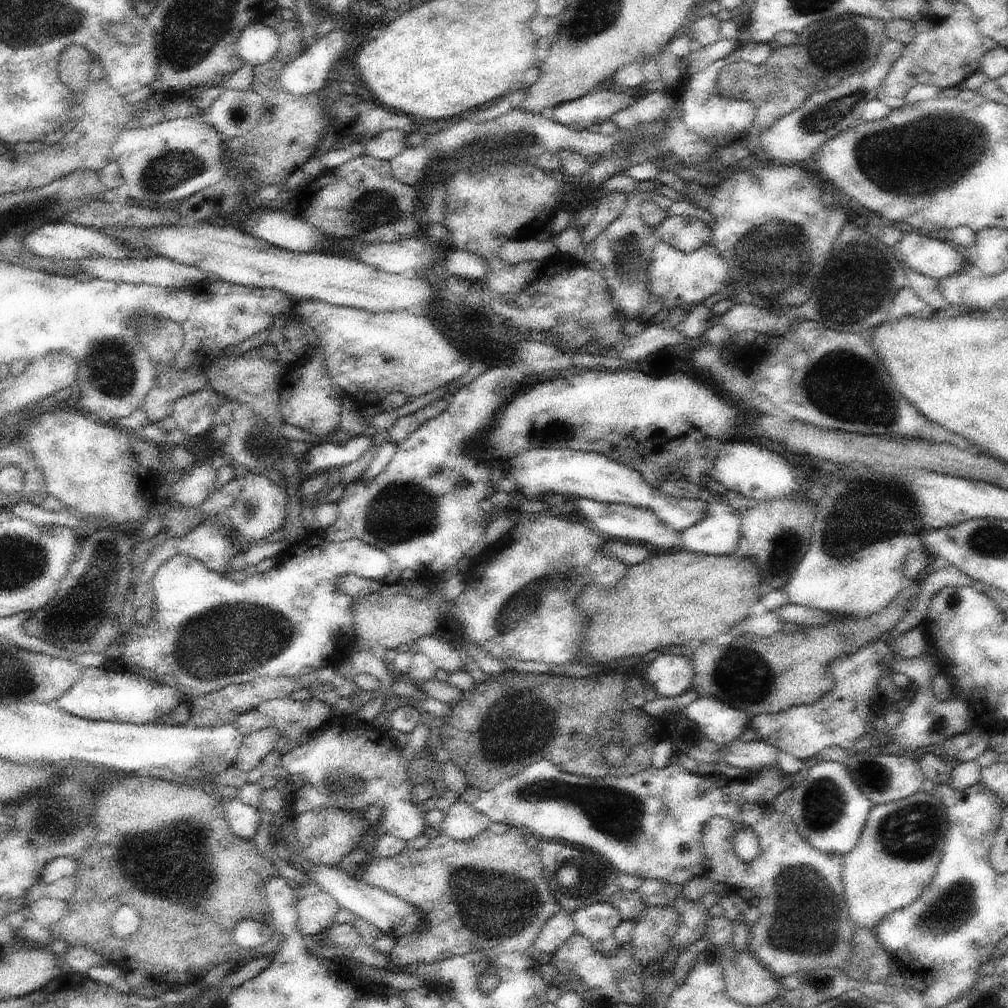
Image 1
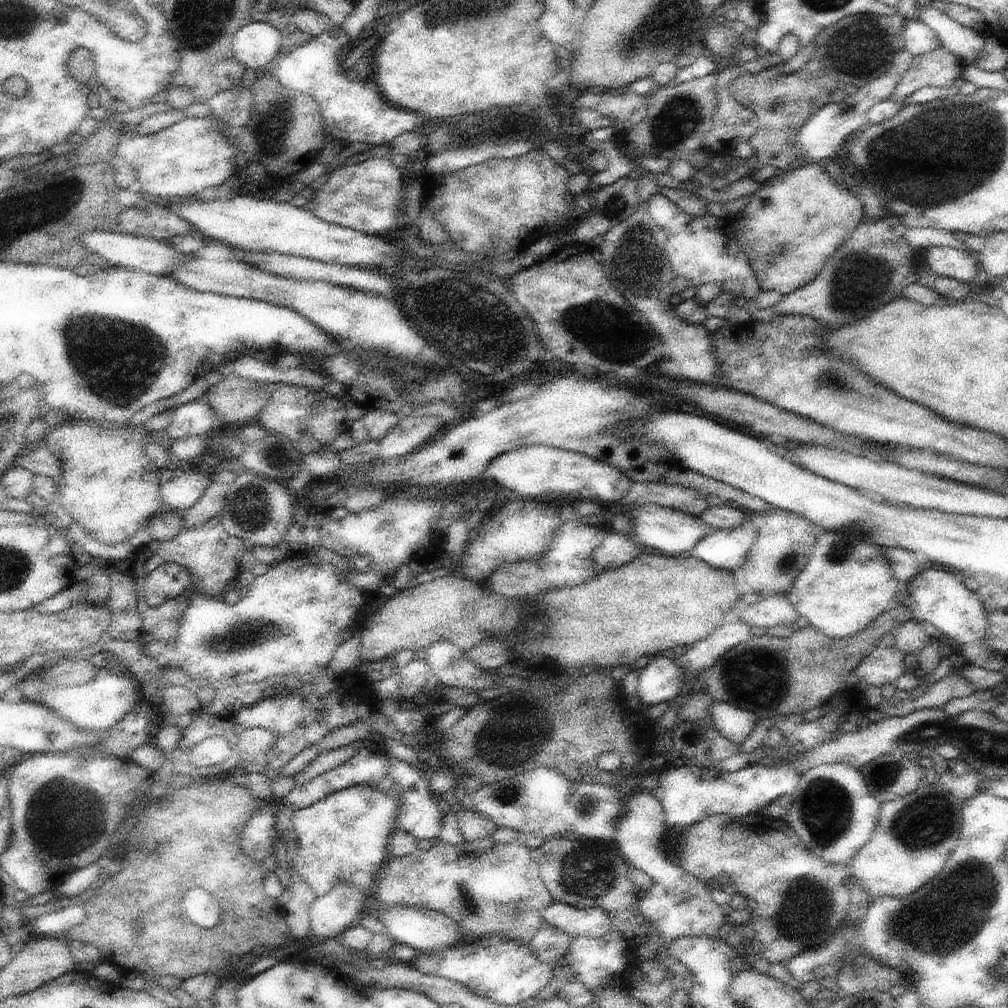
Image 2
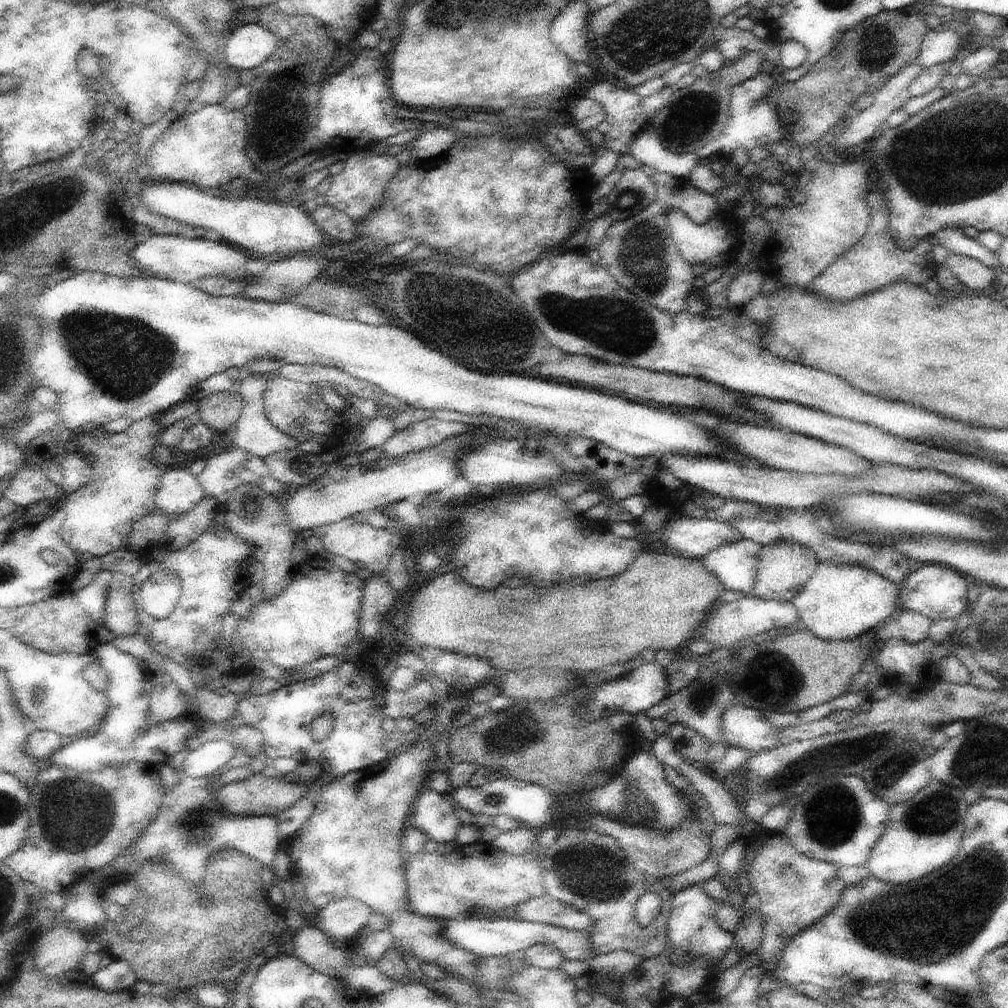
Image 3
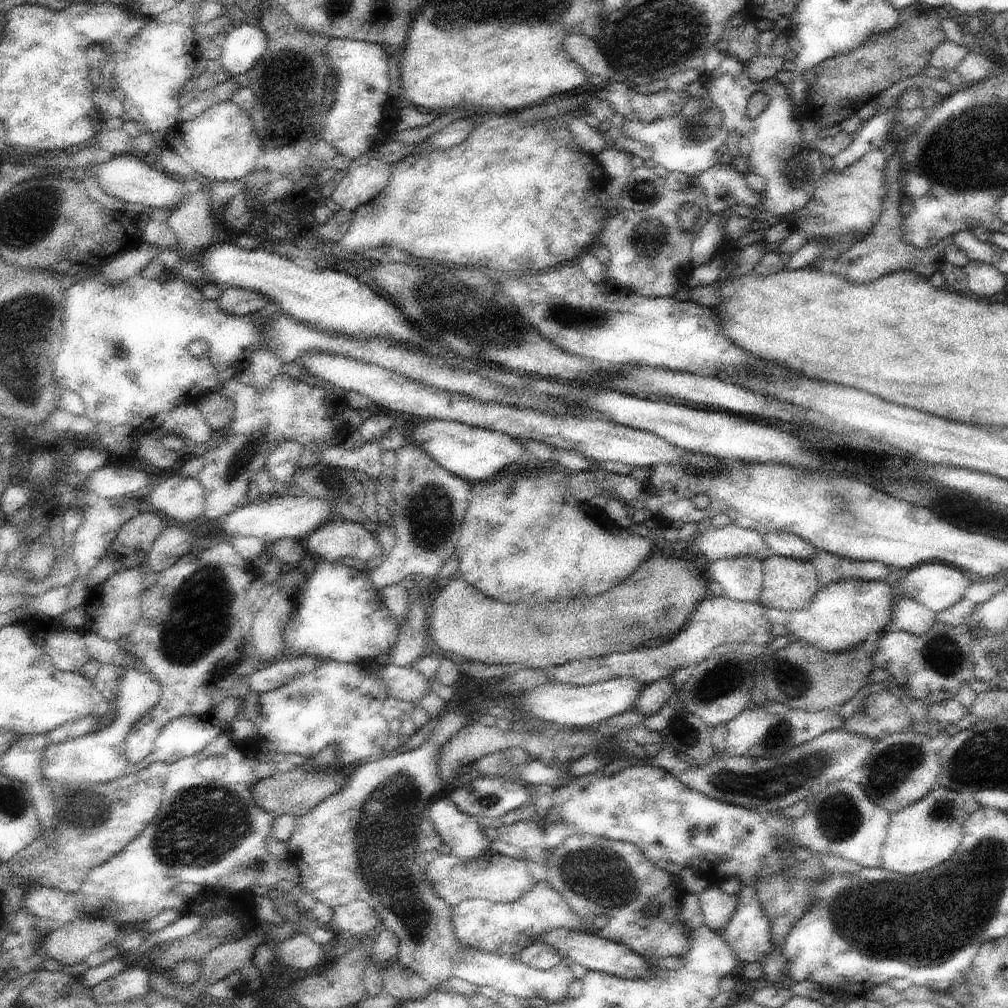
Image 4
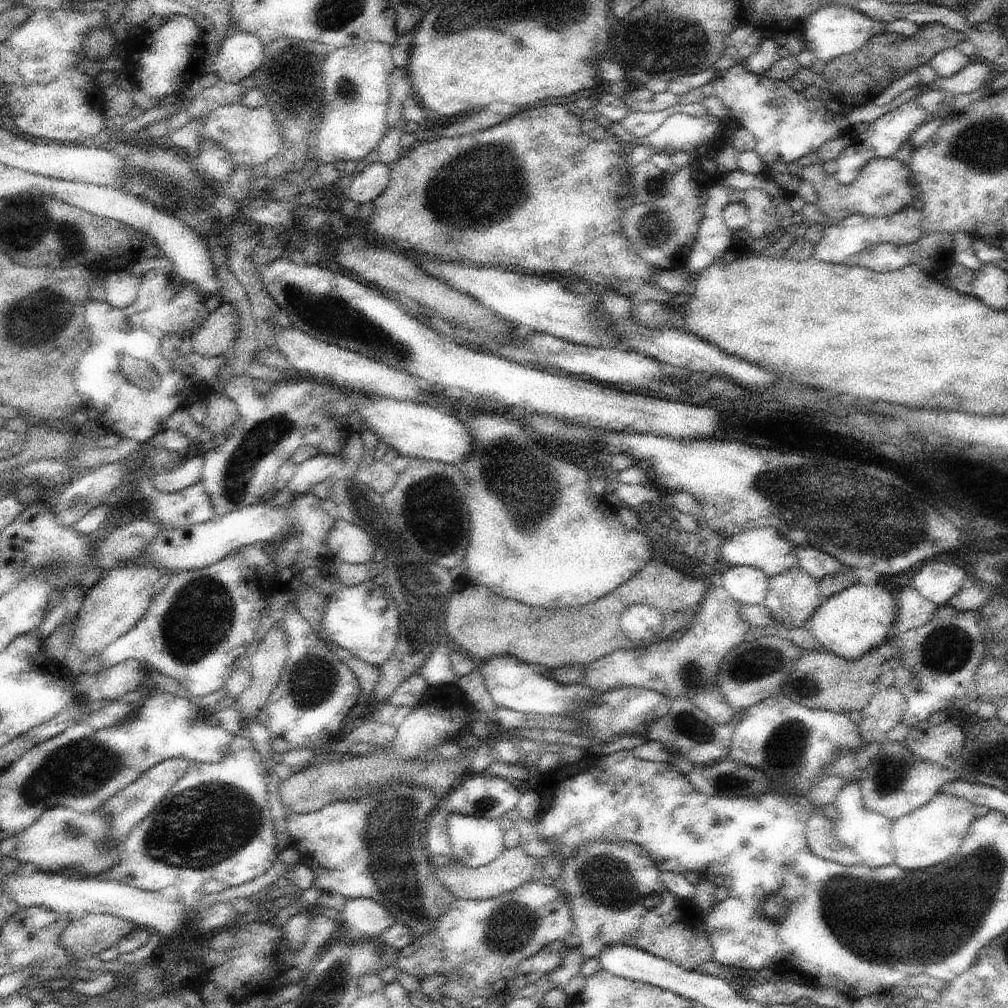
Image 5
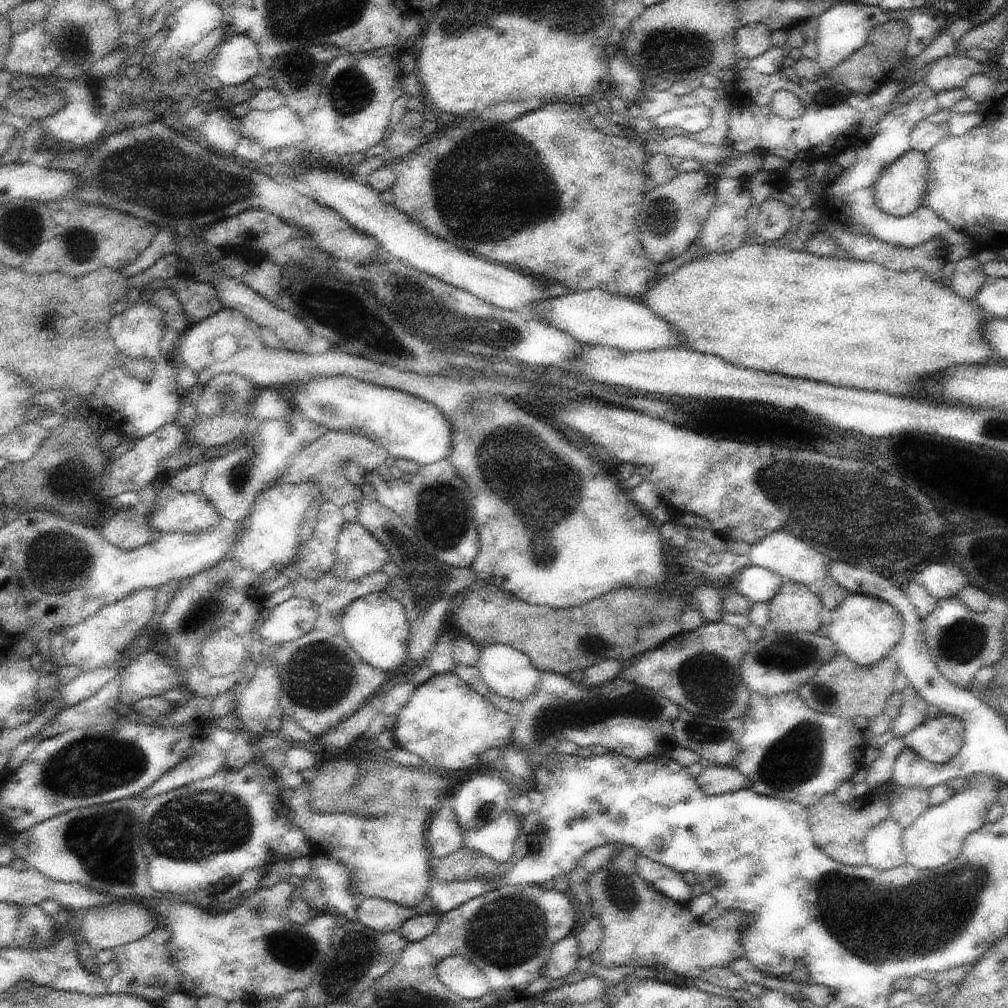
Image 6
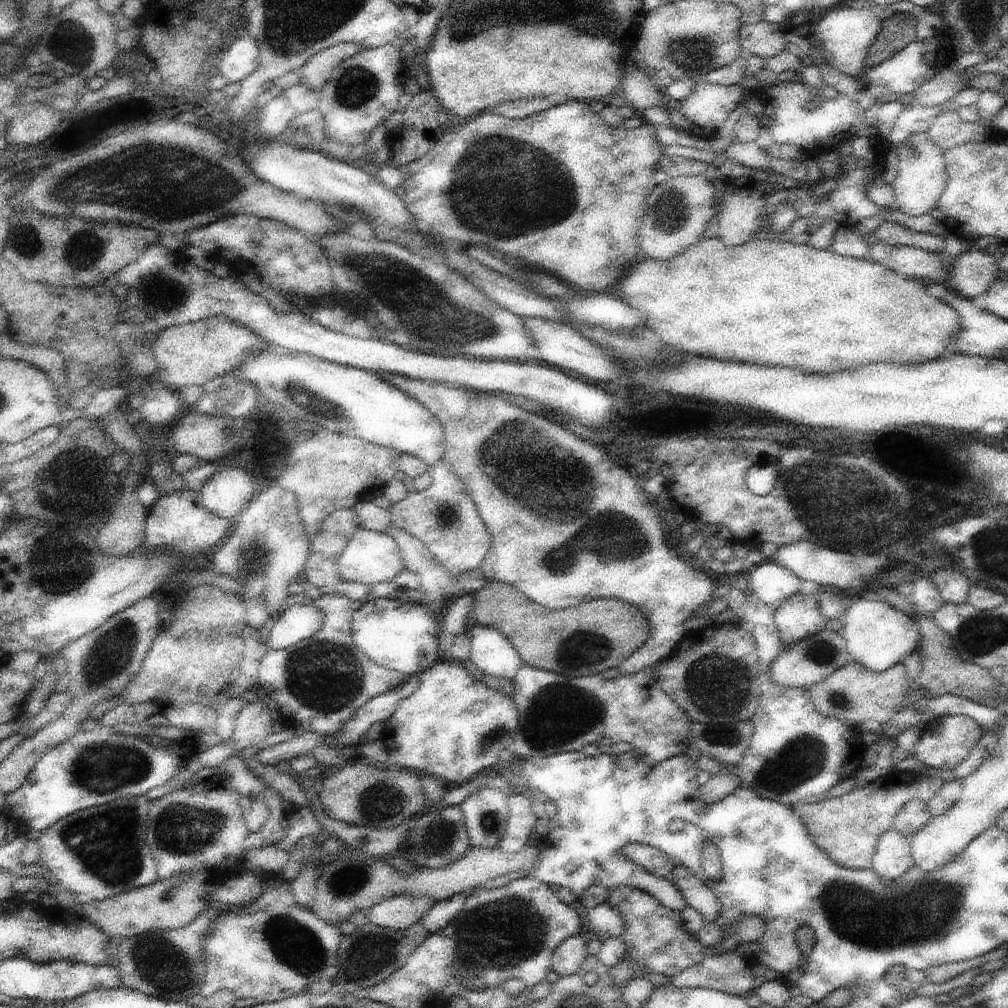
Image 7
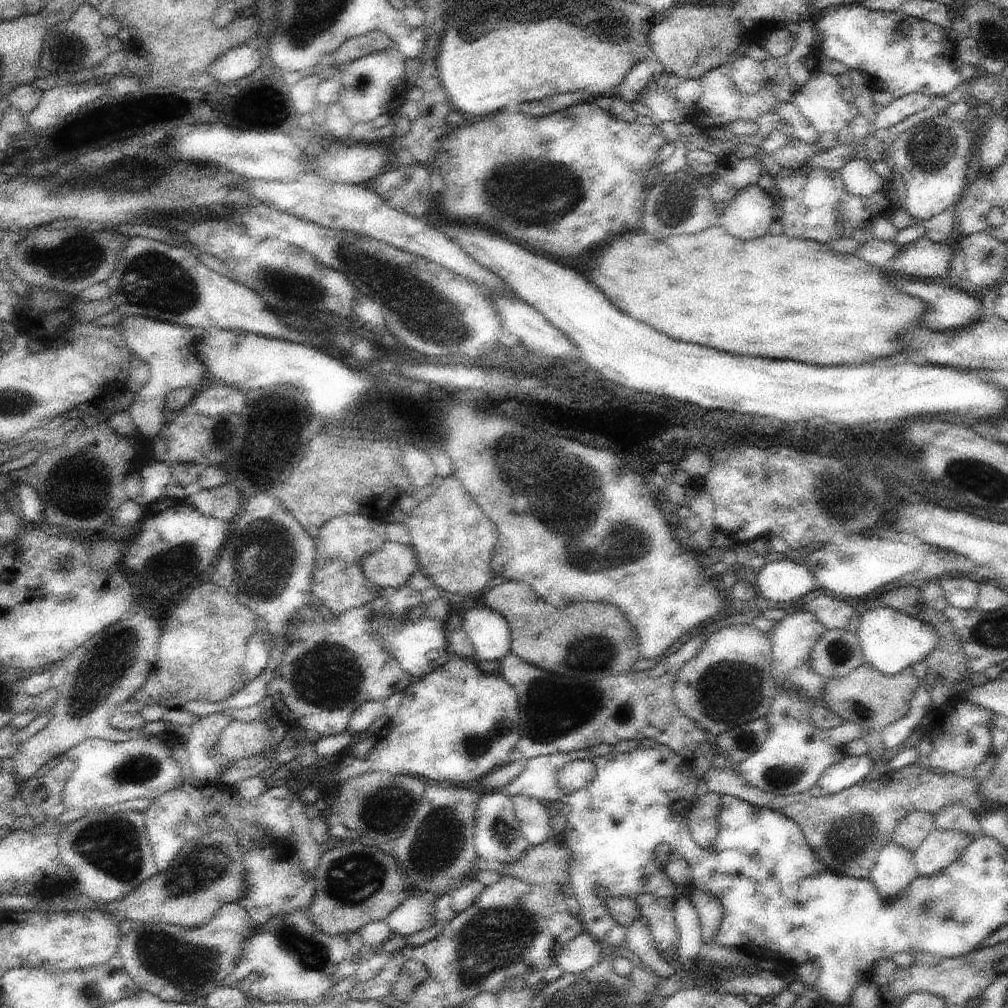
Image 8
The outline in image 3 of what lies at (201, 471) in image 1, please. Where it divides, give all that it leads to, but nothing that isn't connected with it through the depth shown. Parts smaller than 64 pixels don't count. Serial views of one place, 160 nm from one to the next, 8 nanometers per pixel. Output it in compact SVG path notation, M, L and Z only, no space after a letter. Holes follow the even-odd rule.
M167 468L155 496L156 510L169 517L187 515L203 498L202 483L186 469Z

